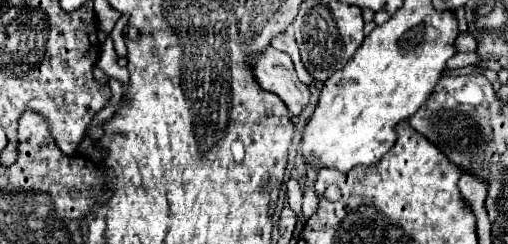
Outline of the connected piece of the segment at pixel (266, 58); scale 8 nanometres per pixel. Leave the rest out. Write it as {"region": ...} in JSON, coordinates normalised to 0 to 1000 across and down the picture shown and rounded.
{"region":[[[530,189],[522,213],[494,230],[494,246],[498,246],[498,303],[514,344],[514,361],[545,385],[565,426],[569,459],[577,475],[589,475],[596,443],[608,426],[612,377],[585,320],[573,238]]]}

